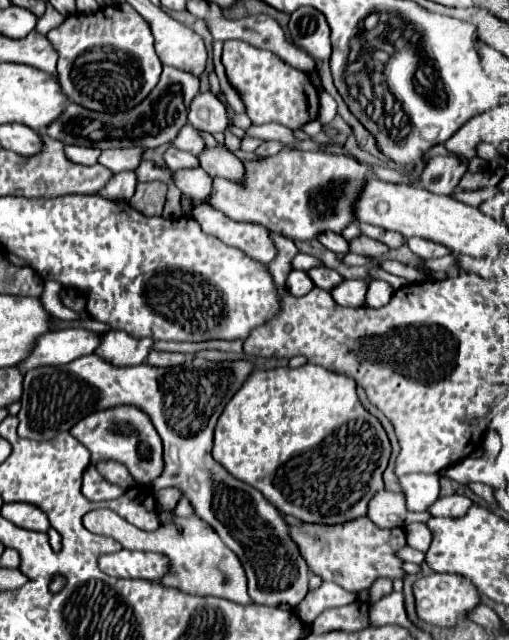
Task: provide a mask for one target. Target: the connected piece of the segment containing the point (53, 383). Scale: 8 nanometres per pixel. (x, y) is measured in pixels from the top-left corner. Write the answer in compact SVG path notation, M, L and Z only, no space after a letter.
M98 354L82 356L82 358L78 358L78 360L70 362L70 364L64 364L64 366L40 366L40 368L32 368L32 370L28 370L28 372L24 374L24 394L22 394L22 400L20 400L20 402L22 402L22 410L18 412L18 420L20 420L20 424L18 424L18 436L22 436L22 438L32 438L32 440L50 440L50 438L54 438L54 434L64 432L64 430L70 430L78 420L86 418L88 414L92 414L92 412L96 412L96 410L114 408L114 406L120 406L120 404L138 406L140 410L144 410L146 414L150 414L150 418L152 418L152 422L154 422L154 426L156 426L156 430L158 430L158 434L160 434L160 438L162 438L162 442L164 442L164 470L162 470L162 474L156 478L156 480L162 482L162 484L152 484L152 488L154 488L154 490L160 490L160 488L166 488L166 486L176 486L180 492L186 494L186 498L190 500L194 512L196 512L204 522L208 522L208 524L218 532L218 536L222 538L222 542L240 558L240 562L242 562L242 566L244 566L244 570L246 570L246 576L248 576L248 594L250 594L250 598L252 598L256 604L264 604L264 606L288 604L288 606L292 606L292 608L296 608L296 604L298 604L298 602L306 596L306 592L308 592L310 568L308 568L306 560L302 558L298 544L296 544L296 542L292 540L292 536L290 536L290 526L284 522L284 518L280 516L280 512L278 512L258 490L254 490L252 486L248 486L248 484L236 480L234 476L230 476L220 464L214 462L214 458L212 458L212 454L210 454L216 422L218 422L218 418L220 418L224 406L226 406L226 404L230 402L230 398L242 388L242 384L248 380L248 376L252 374L252 370L254 370L254 362L252 362L252 360L210 362L210 360L204 360L204 358L188 358L182 366L172 366L172 368L156 368L156 366L146 364L146 362L142 362L142 364L138 364L138 366L114 366L114 364L106 362L104 358L100 358Z

